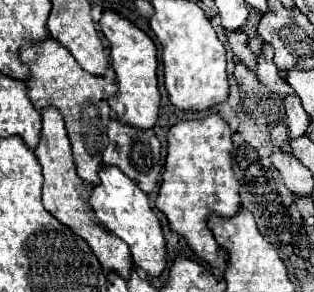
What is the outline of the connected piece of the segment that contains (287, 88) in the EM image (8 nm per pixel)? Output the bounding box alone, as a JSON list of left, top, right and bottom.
[255,45,293,95]

